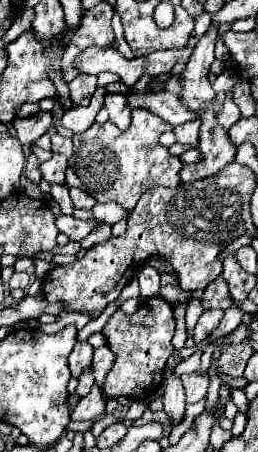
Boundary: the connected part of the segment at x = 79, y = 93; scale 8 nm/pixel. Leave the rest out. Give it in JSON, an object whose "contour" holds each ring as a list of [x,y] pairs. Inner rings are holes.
{"contour":[[[79,74],[75,80],[69,82],[71,88],[71,100],[77,106],[89,106],[89,100],[97,88],[97,76]]]}

